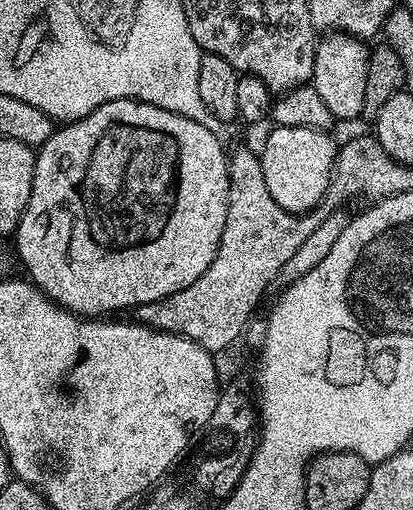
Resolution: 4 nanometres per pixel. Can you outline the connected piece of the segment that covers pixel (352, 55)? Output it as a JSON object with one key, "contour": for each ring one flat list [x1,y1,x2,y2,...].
{"contour":[[331,31,329,34,317,41,314,49,314,75,312,83,316,94,328,105,328,110,332,110,335,121,359,119,362,116,362,107,364,106,364,85,368,82,368,58,370,57,370,48,367,47,359,37,349,36,347,32]]}

